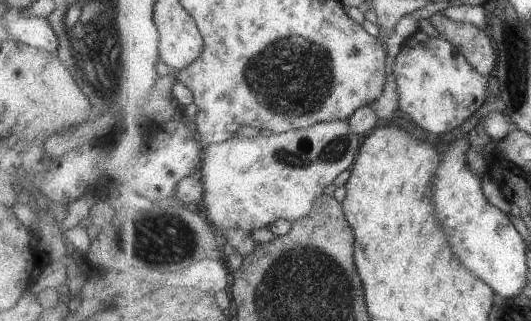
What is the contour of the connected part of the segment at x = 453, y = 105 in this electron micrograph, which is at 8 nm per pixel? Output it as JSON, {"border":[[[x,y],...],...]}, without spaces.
{"border":[[[418,30],[404,41],[395,65],[401,111],[430,133],[458,129],[489,99],[491,79],[483,76],[449,39]]]}

